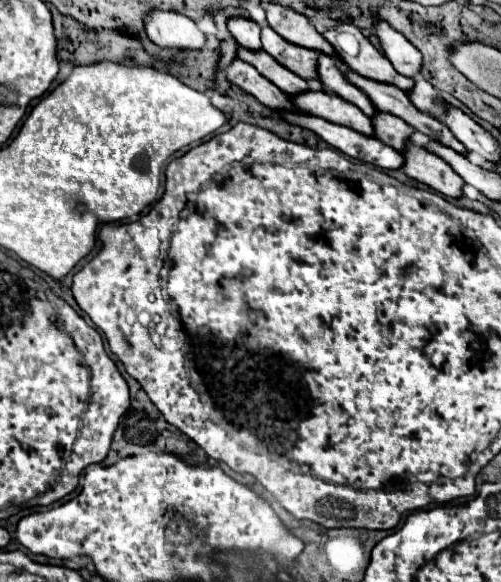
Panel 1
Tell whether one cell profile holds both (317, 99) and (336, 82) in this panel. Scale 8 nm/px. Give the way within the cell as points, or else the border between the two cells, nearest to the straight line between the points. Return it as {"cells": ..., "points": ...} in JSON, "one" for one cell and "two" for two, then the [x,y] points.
{"cells":"two","points":[[320,87],[337,94],[346,102],[351,102],[354,106],[360,108],[366,116],[370,117]]}

